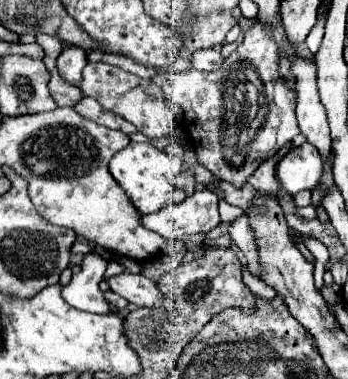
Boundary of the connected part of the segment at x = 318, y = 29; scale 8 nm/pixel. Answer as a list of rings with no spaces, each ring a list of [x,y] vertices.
[[[322,17],[322,19],[312,27],[310,35],[306,37],[306,45],[308,45],[308,49],[310,49],[312,53],[316,53],[318,47],[320,47],[320,43],[322,43],[324,37],[324,21],[326,21],[326,19]]]

